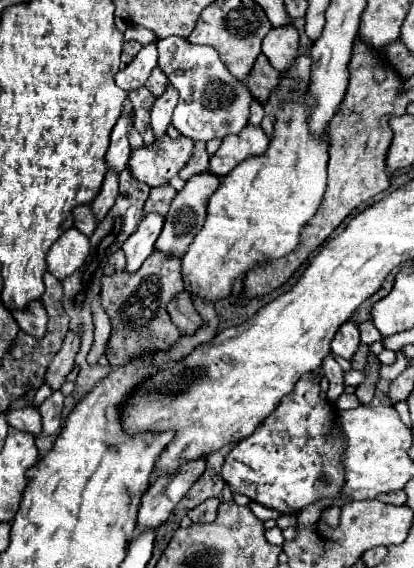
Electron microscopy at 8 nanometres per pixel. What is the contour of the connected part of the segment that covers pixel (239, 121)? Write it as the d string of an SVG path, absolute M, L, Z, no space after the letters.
M181 36L160 39L157 48L159 68L179 92L179 104L173 112L173 126L183 136L209 142L213 138L239 134L247 126L253 94L249 94L249 88L245 88L243 82L237 82L237 78L233 78L215 48L189 44L189 40Z

